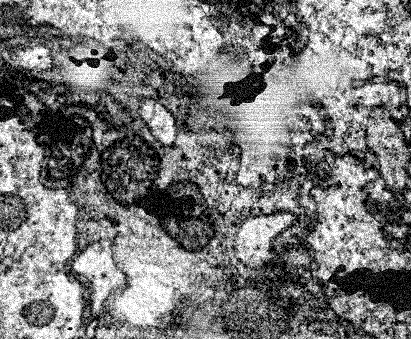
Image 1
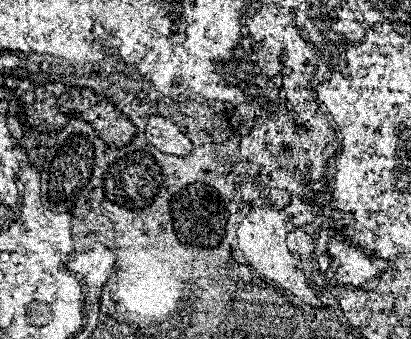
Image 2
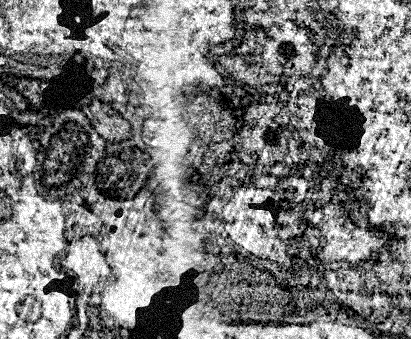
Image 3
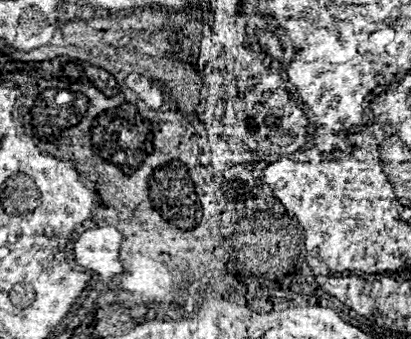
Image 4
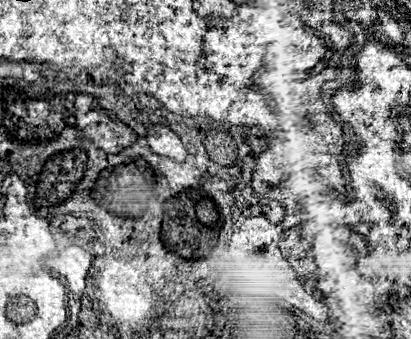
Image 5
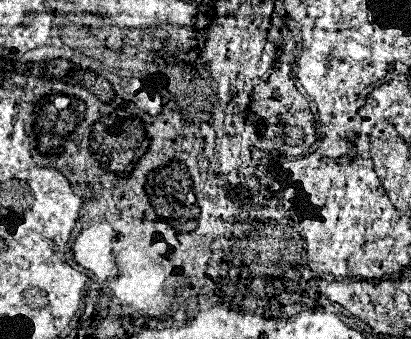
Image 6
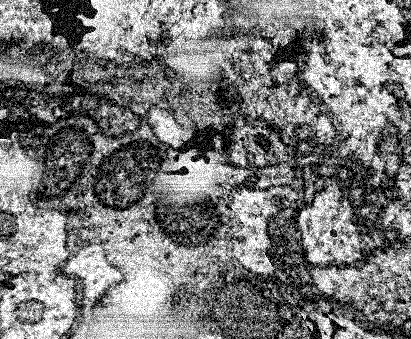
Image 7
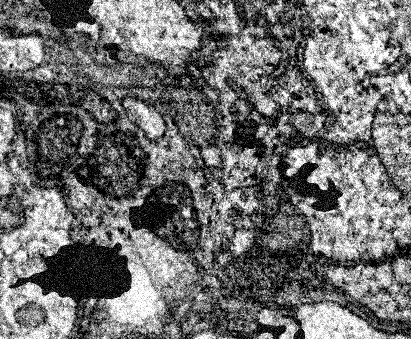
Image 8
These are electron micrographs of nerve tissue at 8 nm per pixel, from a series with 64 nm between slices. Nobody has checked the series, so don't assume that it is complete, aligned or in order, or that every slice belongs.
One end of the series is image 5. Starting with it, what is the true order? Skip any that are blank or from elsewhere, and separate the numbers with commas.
5, 2, 3, 7, 1, 8, 6, 4

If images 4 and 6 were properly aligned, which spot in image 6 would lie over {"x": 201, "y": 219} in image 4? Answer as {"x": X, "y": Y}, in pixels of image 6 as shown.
{"x": 199, "y": 219}

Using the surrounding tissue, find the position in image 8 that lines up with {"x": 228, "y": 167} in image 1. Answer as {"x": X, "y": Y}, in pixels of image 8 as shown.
{"x": 217, "y": 170}

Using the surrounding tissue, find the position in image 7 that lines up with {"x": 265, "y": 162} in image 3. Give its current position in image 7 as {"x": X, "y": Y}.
{"x": 263, "y": 168}

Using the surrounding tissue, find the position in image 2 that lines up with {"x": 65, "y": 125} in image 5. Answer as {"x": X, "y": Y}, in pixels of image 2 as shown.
{"x": 72, "y": 123}

